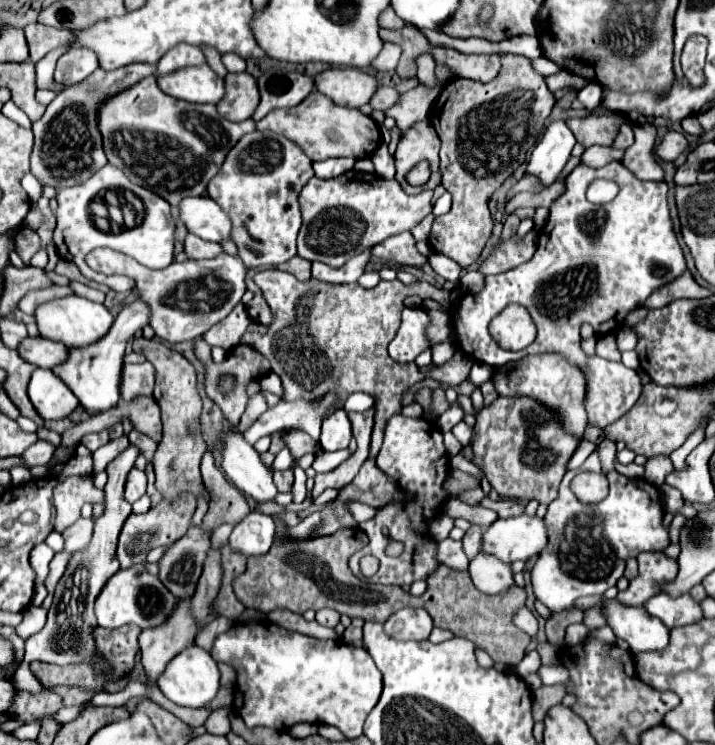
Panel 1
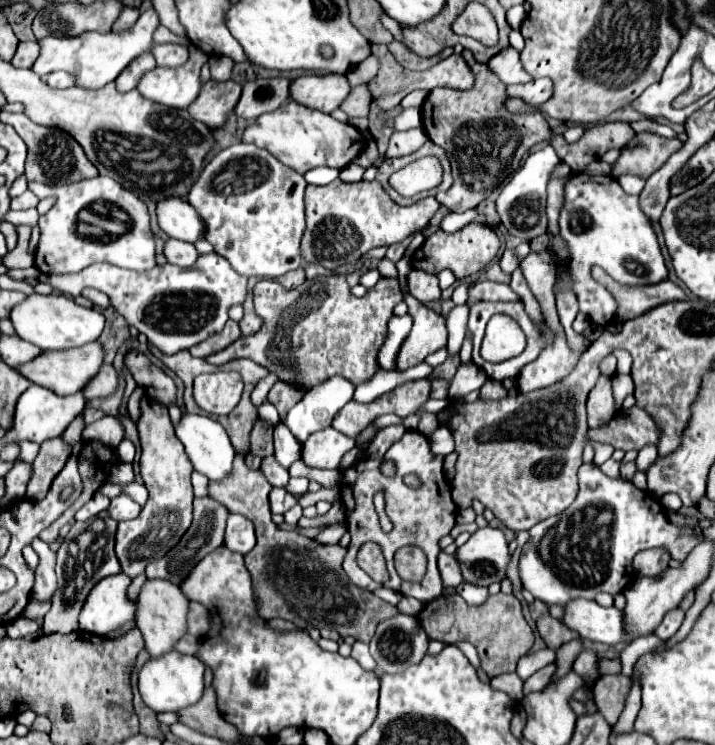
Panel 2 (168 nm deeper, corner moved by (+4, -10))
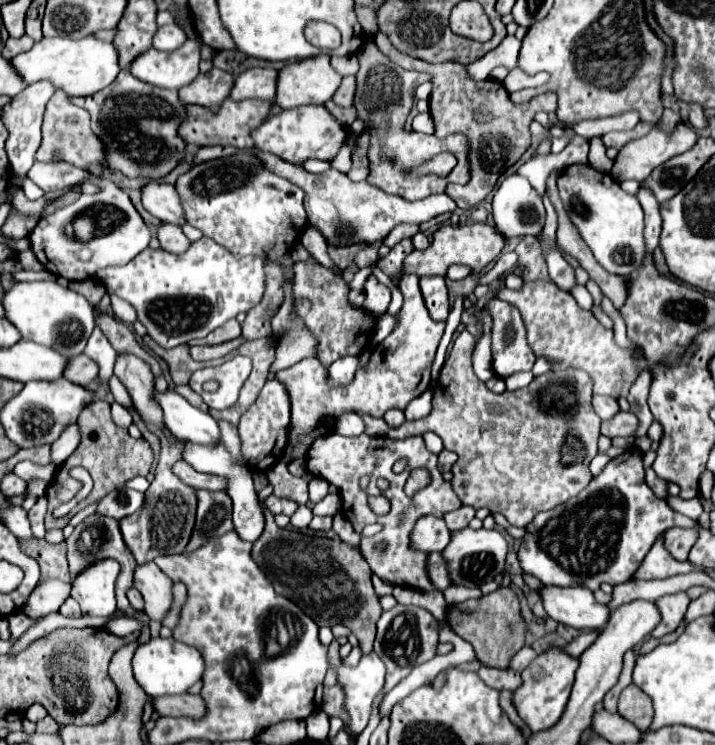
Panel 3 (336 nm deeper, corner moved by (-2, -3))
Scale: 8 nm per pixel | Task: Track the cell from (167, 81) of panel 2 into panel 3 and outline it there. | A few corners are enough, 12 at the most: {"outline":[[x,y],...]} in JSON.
{"outline":[[201,43],[145,51],[131,73],[179,91],[199,75]]}

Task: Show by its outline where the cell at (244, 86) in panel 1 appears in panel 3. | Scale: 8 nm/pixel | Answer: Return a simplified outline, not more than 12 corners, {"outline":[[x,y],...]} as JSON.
{"outline":[[223,69],[199,75],[179,91],[187,105],[219,109],[235,77]]}

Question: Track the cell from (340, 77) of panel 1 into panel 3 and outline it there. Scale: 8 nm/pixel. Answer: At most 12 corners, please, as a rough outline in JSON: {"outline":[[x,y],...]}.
{"outline":[[329,55],[279,71],[277,105],[325,105],[343,77]]}

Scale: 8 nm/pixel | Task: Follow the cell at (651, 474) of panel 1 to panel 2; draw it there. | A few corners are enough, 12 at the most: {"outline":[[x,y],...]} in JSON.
{"outline":[[647,444],[639,450],[637,468],[645,470],[657,458],[657,446]]}

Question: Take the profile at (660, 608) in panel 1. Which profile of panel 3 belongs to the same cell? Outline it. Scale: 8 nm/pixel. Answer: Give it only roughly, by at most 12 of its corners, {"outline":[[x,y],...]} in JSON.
{"outline":[[687,593],[657,601],[661,623],[651,637],[673,633],[689,605]]}

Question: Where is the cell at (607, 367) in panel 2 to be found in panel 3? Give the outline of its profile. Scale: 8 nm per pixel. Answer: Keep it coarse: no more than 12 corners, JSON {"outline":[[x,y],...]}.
{"outline":[[551,281],[495,293],[551,369],[581,367],[625,397],[645,359]]}

